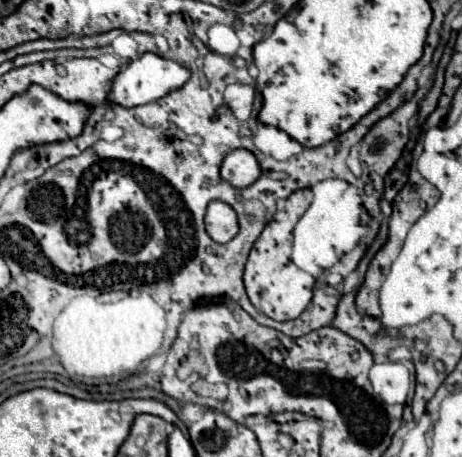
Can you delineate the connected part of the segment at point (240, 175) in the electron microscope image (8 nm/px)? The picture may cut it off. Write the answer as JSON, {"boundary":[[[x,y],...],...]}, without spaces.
{"boundary":[[[233,150],[221,164],[221,178],[235,188],[247,188],[261,174],[259,162],[249,150]]]}

